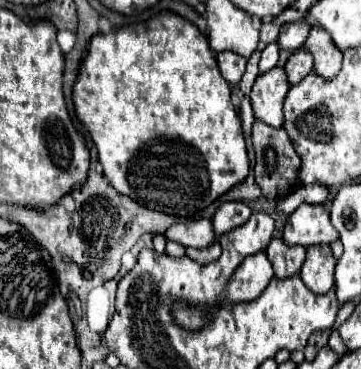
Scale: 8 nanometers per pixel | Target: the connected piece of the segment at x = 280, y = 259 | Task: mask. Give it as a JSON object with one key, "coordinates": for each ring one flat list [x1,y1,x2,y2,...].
{"coordinates":[[272,239,266,249,266,257,270,259,274,275,278,279,288,279,288,277,294,277,300,273,298,255,300,255,300,265,304,265,306,249,304,247,288,247,288,245,284,245,282,239]]}

